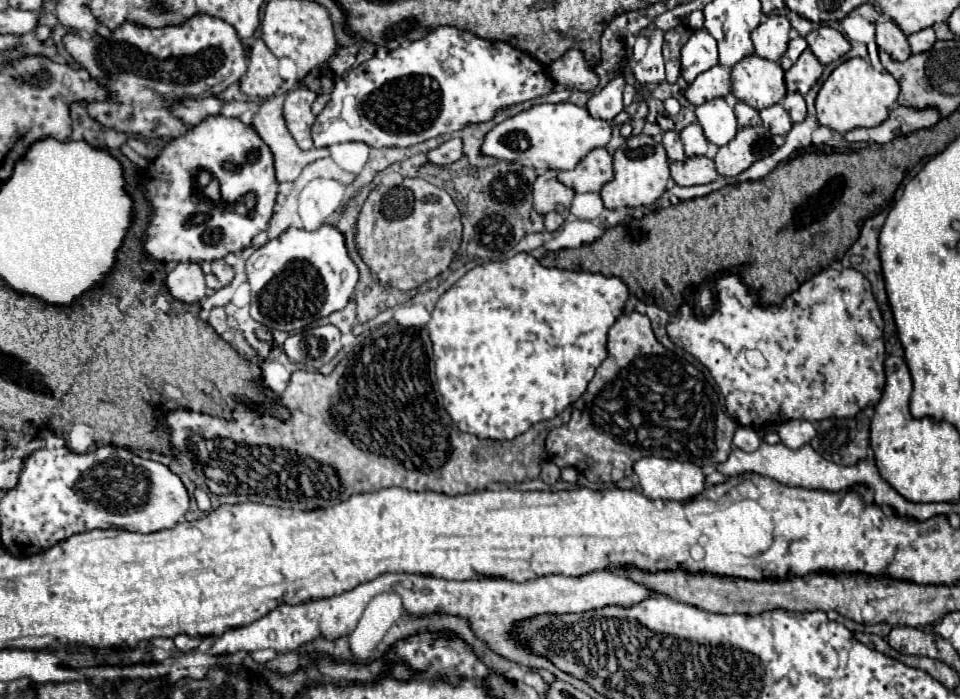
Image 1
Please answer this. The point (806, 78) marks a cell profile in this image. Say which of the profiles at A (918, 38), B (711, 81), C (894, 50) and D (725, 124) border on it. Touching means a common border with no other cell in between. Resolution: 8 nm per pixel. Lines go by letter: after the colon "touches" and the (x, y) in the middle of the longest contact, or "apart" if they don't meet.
A: apart
B: apart
C: apart
D: apart

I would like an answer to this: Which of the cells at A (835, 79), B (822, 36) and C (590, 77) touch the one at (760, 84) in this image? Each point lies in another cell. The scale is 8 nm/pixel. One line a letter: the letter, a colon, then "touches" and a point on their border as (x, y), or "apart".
A: apart
B: apart
C: apart

